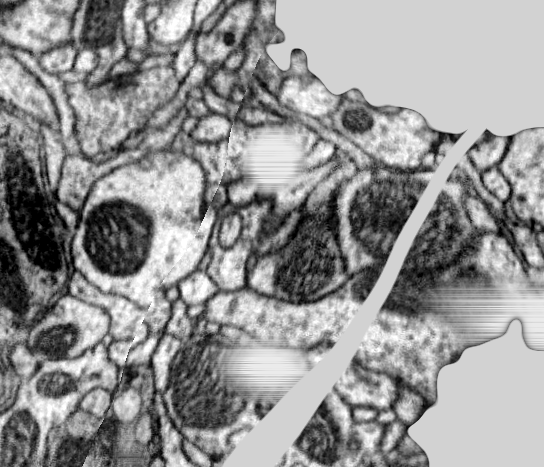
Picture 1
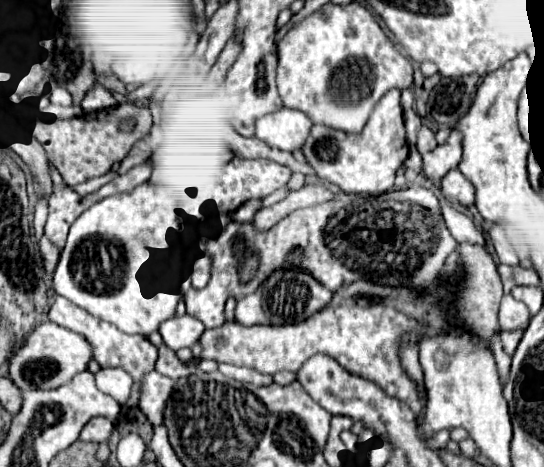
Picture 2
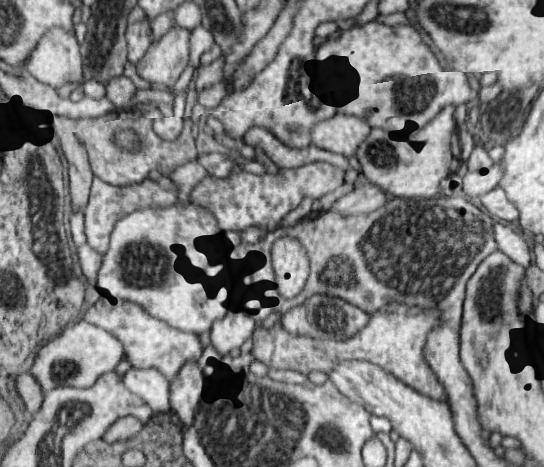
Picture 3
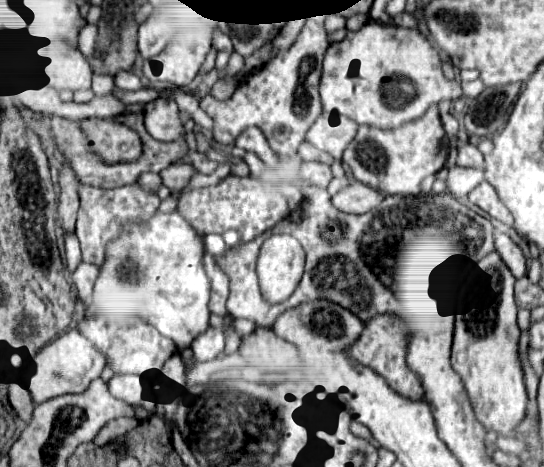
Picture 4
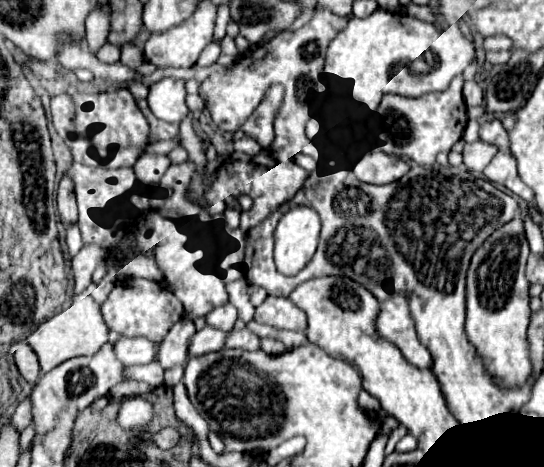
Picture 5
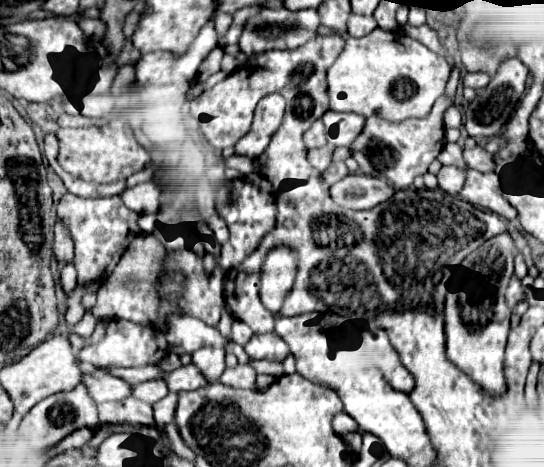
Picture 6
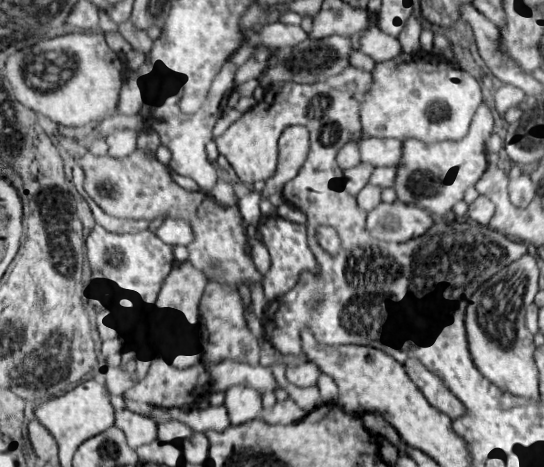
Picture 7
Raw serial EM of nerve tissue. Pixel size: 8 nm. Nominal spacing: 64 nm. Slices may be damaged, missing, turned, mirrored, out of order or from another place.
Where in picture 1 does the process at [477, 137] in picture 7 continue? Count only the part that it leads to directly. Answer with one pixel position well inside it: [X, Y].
[396, 142]

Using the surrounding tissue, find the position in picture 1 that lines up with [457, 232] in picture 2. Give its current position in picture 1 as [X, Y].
[488, 229]

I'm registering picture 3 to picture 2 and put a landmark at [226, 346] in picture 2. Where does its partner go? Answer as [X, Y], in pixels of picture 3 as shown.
[271, 347]

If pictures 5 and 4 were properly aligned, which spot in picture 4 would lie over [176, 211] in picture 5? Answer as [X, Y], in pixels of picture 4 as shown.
[175, 231]

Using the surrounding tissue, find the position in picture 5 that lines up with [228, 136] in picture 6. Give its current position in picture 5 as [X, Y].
[234, 122]

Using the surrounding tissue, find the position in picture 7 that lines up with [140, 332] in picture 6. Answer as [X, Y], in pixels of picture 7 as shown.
[178, 371]

